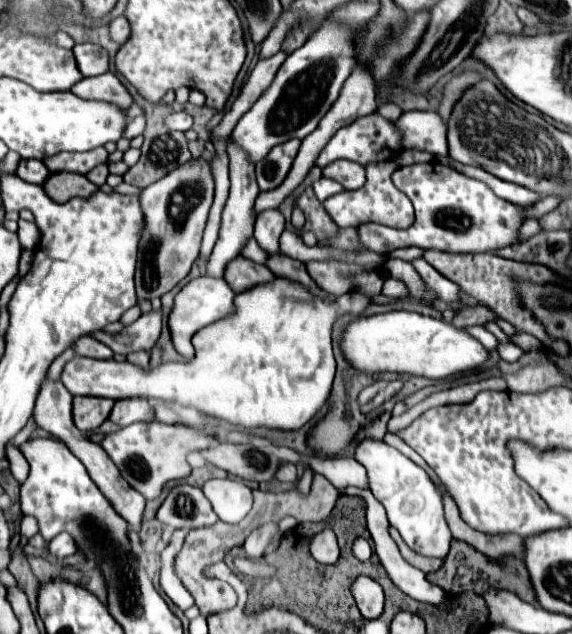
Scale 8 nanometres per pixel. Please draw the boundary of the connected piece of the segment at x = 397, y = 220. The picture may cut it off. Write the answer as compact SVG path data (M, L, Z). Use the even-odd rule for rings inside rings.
M393 161L373 163L366 166L367 183L363 189L357 191L343 191L339 195L329 197L323 207L329 213L329 217L337 223L337 227L359 227L365 221L389 225L389 227L409 227L413 223L413 205L405 193L401 193L397 187L393 187L391 173L398 169Z

